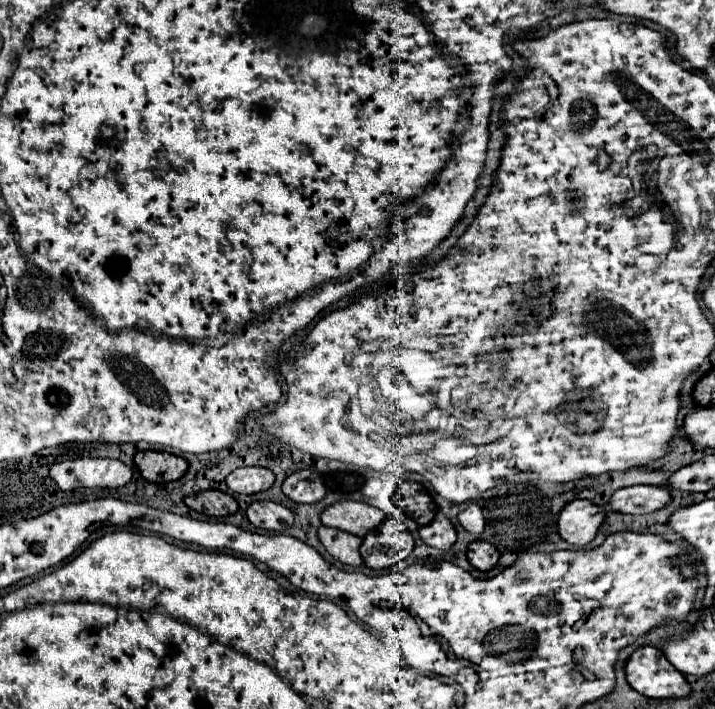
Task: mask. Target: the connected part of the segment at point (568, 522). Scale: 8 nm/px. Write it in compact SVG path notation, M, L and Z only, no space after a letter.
M588 500L568 502L558 516L558 534L568 544L586 546L594 540L604 514L602 508Z

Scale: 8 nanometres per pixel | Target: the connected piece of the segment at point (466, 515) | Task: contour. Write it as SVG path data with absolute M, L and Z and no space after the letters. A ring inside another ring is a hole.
M470 502L470 504L458 514L458 520L460 520L460 524L462 524L468 532L472 532L472 534L480 534L482 528L484 528L482 510L480 510L474 502Z

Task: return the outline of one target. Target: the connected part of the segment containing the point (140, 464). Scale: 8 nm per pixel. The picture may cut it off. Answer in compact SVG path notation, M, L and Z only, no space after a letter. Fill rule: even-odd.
M152 450L136 452L134 464L140 470L142 478L156 484L174 482L182 478L184 472L188 470L188 462L184 458L168 454L168 452L152 452Z

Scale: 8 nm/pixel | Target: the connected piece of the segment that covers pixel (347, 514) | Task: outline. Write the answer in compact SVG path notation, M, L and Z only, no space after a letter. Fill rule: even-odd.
M340 500L328 506L320 518L324 526L338 528L364 538L372 528L376 528L386 518L386 514L364 502Z

